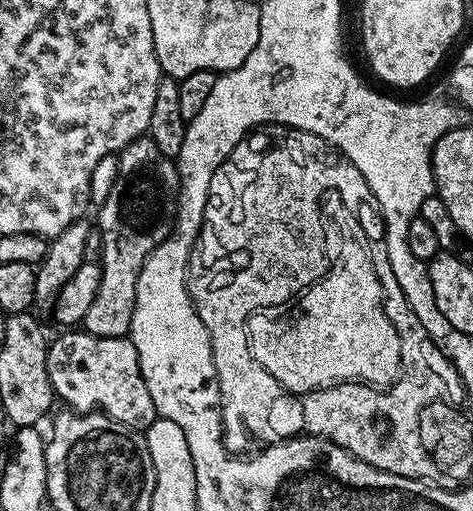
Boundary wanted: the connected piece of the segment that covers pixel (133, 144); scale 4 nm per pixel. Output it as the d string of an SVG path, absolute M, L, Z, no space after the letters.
M134 139L122 148L116 185L112 185L112 193L97 208L96 235L102 238L102 272L100 289L81 324L89 335L117 339L129 336L140 269L144 269L152 249L173 233L179 193L177 162L160 153L151 139Z

